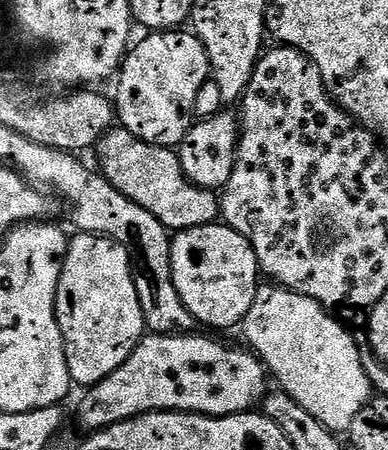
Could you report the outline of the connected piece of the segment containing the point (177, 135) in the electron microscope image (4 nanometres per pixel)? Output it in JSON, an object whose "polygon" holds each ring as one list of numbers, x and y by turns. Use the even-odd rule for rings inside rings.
{"polygon":[[191,31,148,32,146,36,144,41,136,40,130,46,127,56,123,58,123,68,117,74,119,90,113,93,117,121,122,128,128,129,133,136,147,144,178,147,197,120,197,95,211,77,209,55]]}

